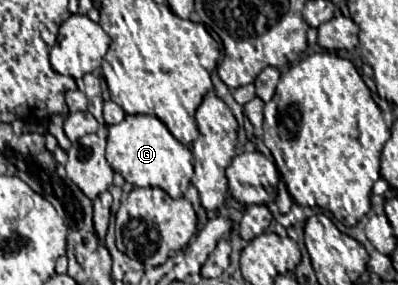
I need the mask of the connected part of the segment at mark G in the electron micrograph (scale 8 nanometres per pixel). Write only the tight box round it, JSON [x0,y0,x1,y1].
[106,116,194,198]

